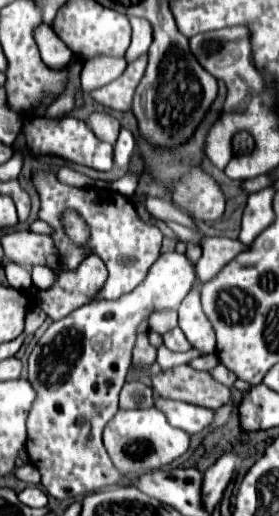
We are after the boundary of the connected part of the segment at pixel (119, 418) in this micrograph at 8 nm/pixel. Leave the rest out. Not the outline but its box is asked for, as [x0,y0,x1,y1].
[104,408,190,474]

